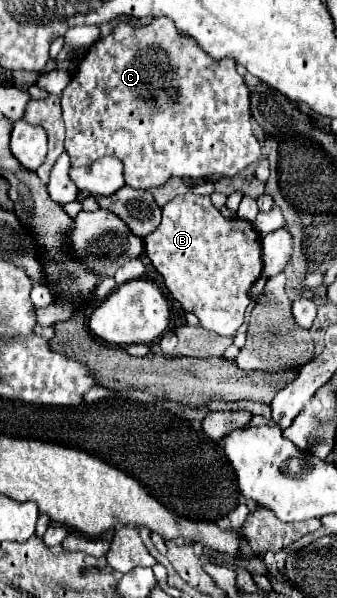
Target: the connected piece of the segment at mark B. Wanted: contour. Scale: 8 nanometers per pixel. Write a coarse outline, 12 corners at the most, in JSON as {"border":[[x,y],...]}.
{"border":[[186,192],[142,240],[182,308],[236,336],[262,274],[254,226]]}

